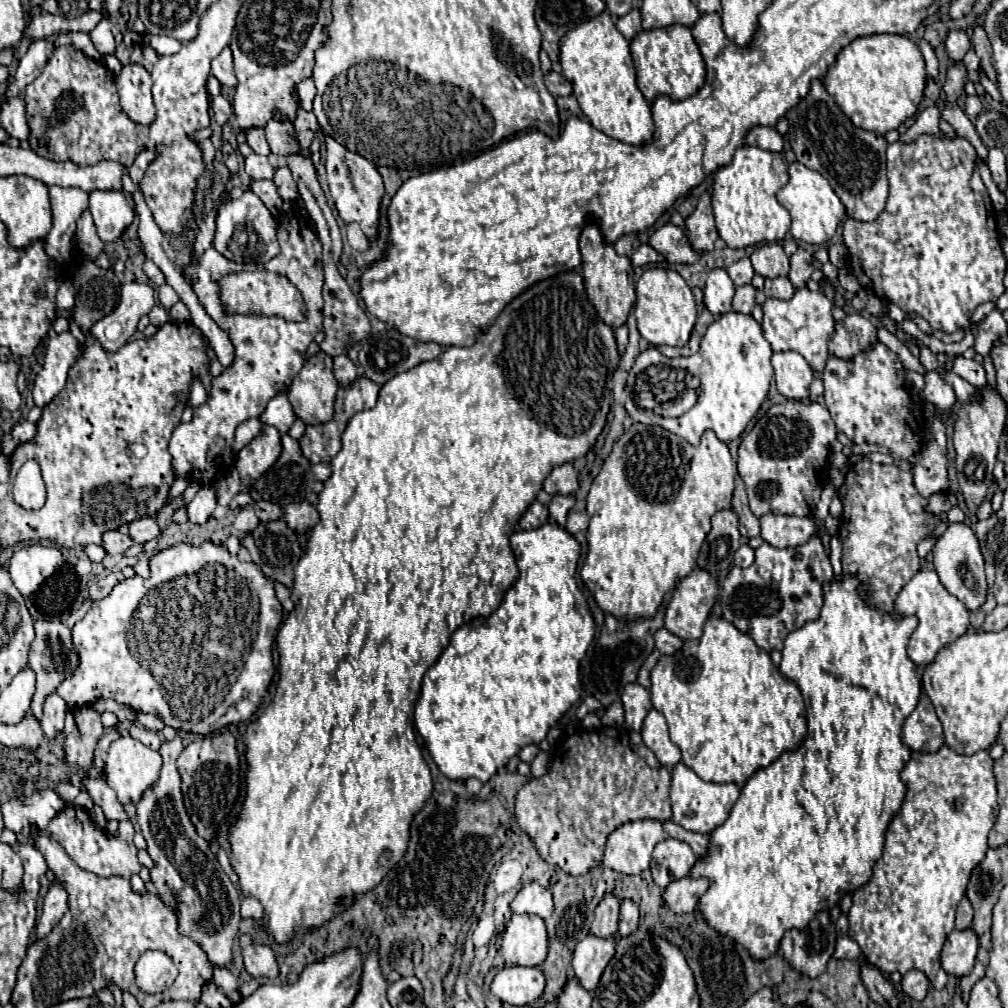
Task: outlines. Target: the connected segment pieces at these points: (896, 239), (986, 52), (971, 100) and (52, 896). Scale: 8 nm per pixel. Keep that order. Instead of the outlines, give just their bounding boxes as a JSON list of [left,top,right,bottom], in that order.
[[843,134,1007,334],[971,24,993,80],[965,95,983,115],[37,880,69,938]]

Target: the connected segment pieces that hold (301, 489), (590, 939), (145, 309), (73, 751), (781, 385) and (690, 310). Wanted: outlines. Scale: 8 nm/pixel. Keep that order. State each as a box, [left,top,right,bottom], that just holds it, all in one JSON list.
[[253,436,311,508],[573,934,617,992],[91,282,155,350],[65,708,103,770],[771,352,813,400],[633,268,697,346]]

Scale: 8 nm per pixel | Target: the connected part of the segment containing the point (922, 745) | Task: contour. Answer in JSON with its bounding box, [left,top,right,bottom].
[901,690,945,752]

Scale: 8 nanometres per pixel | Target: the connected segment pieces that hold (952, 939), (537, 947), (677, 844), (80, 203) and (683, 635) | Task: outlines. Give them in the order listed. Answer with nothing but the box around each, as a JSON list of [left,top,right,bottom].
[[941,930,979,978],[501,916,547,966],[651,838,697,888],[45,186,89,264],[665,568,717,640]]

